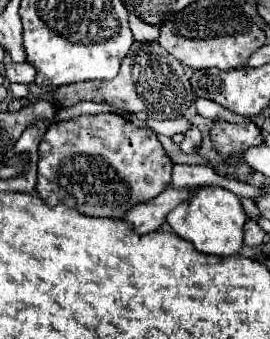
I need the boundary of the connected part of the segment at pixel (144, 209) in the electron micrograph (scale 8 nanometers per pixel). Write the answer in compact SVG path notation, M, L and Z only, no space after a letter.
M167 188L161 192L161 196L135 204L129 212L125 212L123 220L133 226L133 232L137 234L149 234L157 230L171 208L181 204L181 200L187 200L193 192L189 188Z

